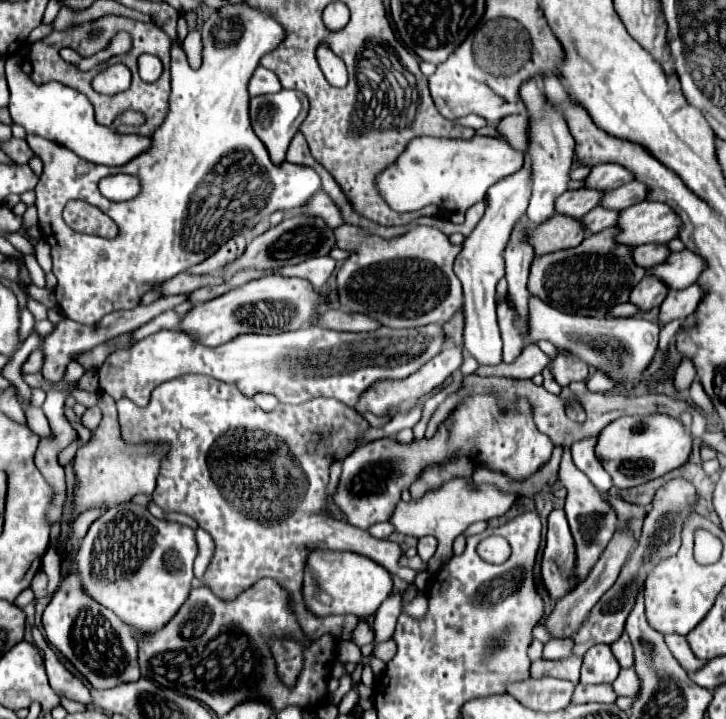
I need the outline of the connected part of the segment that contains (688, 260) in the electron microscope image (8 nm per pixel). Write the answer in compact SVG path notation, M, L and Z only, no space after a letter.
M682 250L682 252L672 252L662 264L646 268L646 274L660 278L670 290L682 290L696 282L704 266L706 262L698 254Z

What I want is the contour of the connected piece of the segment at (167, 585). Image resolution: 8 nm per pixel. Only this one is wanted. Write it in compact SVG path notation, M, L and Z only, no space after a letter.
M134 502L108 508L80 544L76 566L84 590L108 606L134 630L152 632L164 626L184 604L194 578L192 564L198 554L194 530L186 524L154 518L148 508Z

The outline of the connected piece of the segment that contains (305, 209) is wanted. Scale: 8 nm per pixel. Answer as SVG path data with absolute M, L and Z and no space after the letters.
M318 192L316 196L312 196L312 198L302 206L300 214L324 218L324 222L326 222L330 228L338 228L338 226L342 224L340 210L338 210L336 204L330 200L330 196L324 194L324 192Z

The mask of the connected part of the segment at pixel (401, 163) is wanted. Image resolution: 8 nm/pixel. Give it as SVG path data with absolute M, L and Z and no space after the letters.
M474 136L470 140L454 138L412 138L404 152L376 176L376 190L396 212L416 212L424 206L438 206L444 214L466 212L486 198L488 188L504 176L524 166L526 154L514 150L504 138Z

